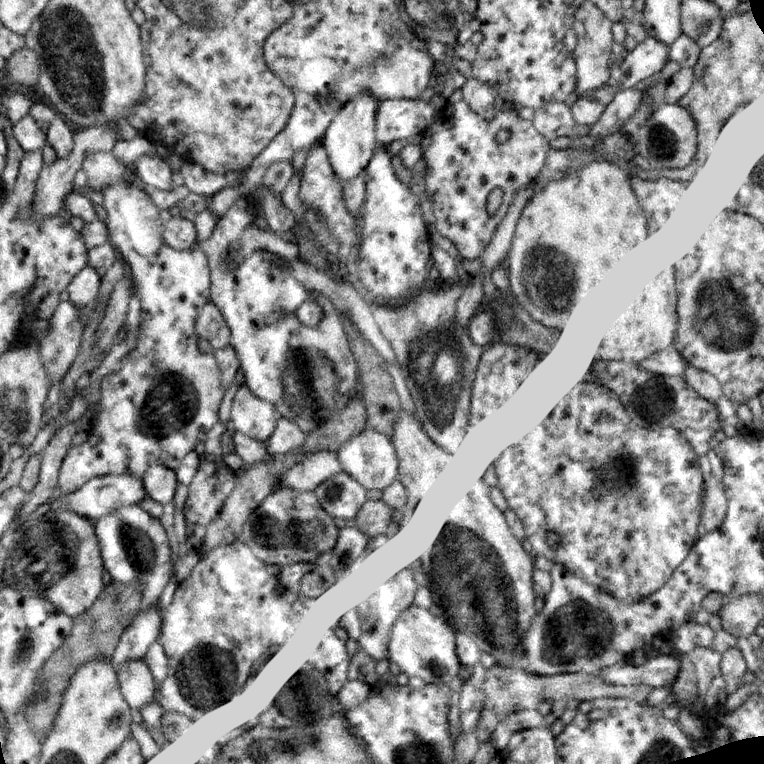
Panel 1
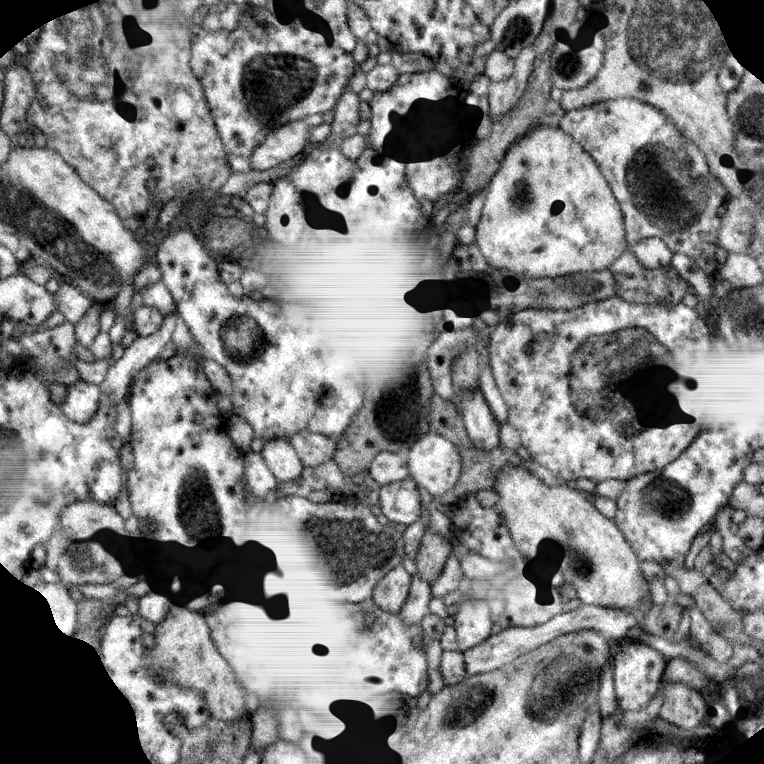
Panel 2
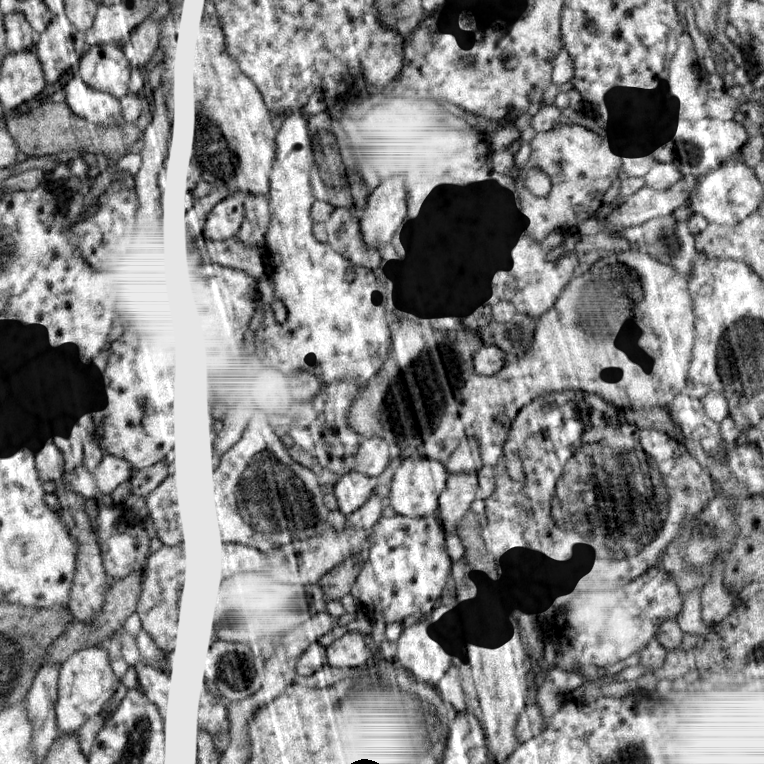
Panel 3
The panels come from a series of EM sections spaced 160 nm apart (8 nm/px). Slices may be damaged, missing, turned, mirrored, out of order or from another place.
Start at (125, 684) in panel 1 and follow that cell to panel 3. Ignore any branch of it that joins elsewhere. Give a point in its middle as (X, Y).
(87, 682)

